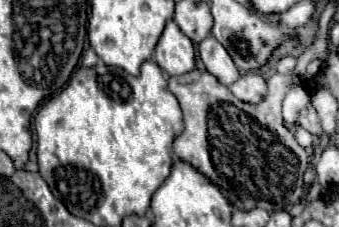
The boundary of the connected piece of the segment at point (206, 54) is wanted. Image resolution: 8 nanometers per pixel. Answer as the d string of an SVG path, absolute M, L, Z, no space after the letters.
M207 36L199 44L199 54L201 54L201 60L203 60L205 68L209 70L209 74L217 76L217 80L221 84L229 86L229 84L233 84L233 80L237 80L239 70L237 70L235 62L231 60L227 50L213 36Z

